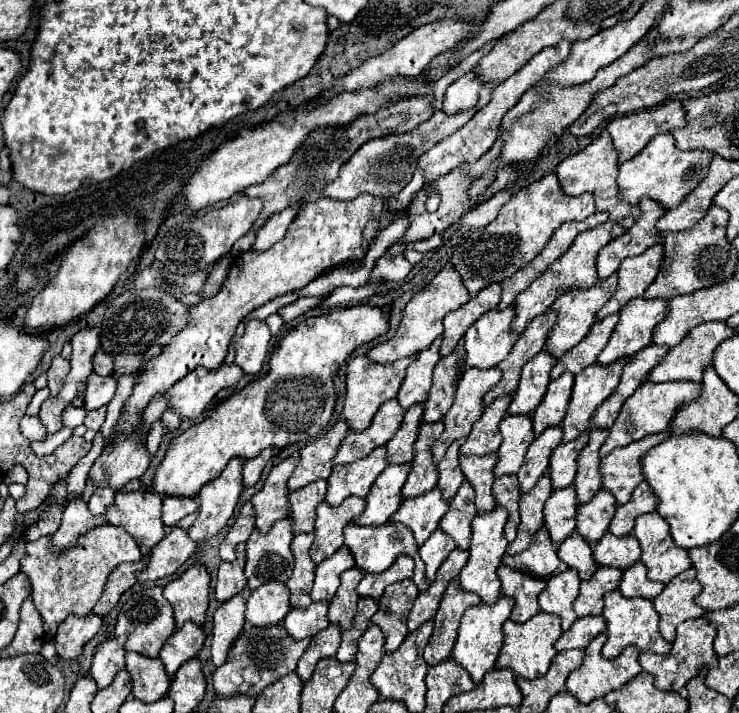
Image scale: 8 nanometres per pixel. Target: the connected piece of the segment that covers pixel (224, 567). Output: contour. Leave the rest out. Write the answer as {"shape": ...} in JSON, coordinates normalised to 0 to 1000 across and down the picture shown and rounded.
{"shape":[[[323,763],[321,766],[321,785],[318,788],[299,788],[299,794],[296,794],[296,808],[294,808],[294,822],[291,822],[291,839],[296,844],[310,842],[313,836],[323,833],[334,822],[329,794],[332,794],[332,766]]]}

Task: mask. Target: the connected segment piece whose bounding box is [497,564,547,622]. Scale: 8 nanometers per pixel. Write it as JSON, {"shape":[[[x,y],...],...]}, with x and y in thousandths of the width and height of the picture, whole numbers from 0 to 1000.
{"shape":[[[683,791],[673,797],[673,811],[678,813],[678,833],[697,842],[697,850],[691,858],[694,872],[710,872],[732,856],[727,847],[727,836],[740,822],[737,813],[721,811],[716,805],[705,805]]]}

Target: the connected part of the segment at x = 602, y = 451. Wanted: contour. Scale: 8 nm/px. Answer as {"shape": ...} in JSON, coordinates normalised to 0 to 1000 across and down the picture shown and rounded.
{"shape":[[[894,536],[894,539],[867,539],[857,555],[851,555],[835,583],[835,589],[829,592],[829,597],[824,600],[824,612],[816,620],[816,626],[811,628],[811,640],[819,642],[819,637],[824,637],[829,628],[846,626],[851,620],[867,617],[878,609],[892,609],[900,606],[905,597],[905,586],[911,583],[911,575],[916,569],[922,569],[922,564],[935,564],[943,555],[946,539],[943,536]]]}

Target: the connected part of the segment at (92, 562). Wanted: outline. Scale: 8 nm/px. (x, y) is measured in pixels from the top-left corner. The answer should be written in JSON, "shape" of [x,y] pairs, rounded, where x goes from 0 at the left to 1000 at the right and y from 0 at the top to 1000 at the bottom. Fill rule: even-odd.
{"shape":[[[139,735],[112,746],[101,766],[91,771],[74,771],[69,752],[55,752],[47,760],[37,760],[37,777],[28,785],[28,802],[34,802],[45,822],[45,844],[61,872],[64,895],[72,895],[80,875],[93,861],[120,861],[137,836],[147,805],[164,788],[185,788],[192,783],[181,755],[166,752],[158,738]]]}

